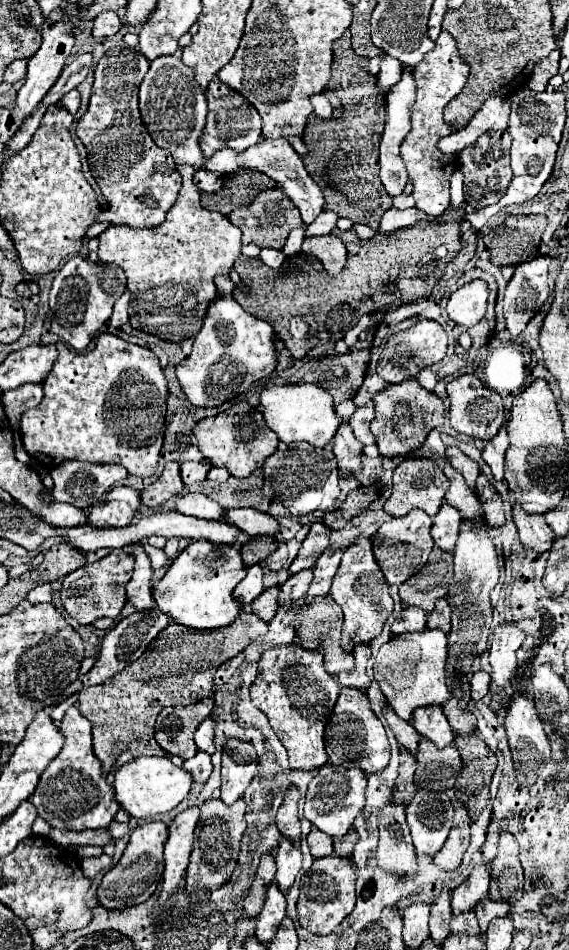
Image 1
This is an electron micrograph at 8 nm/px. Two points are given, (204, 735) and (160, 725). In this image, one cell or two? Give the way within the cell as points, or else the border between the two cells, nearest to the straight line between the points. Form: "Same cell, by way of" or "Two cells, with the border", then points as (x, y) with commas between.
Two cells, with the border (198, 751), (197, 745), (194, 741), (195, 732), (197, 731), (197, 728), (212, 714)

